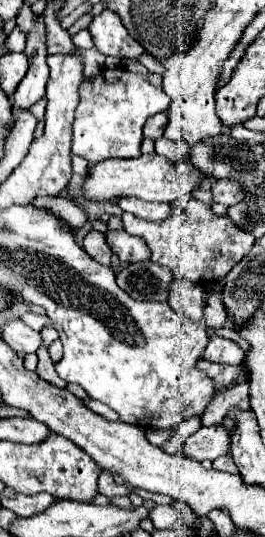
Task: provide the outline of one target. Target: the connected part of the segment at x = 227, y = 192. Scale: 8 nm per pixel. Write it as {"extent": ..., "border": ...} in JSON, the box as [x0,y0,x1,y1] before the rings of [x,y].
{"extent":[213,180,247,206],"border":[[[217,180],[213,182],[213,202],[225,204],[225,206],[235,206],[237,202],[241,202],[247,194],[245,184],[235,182],[235,180]]]}

